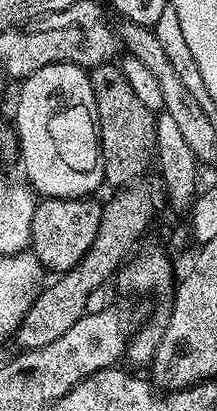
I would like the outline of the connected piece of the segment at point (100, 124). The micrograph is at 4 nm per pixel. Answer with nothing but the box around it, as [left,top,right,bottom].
[88,64,157,188]

